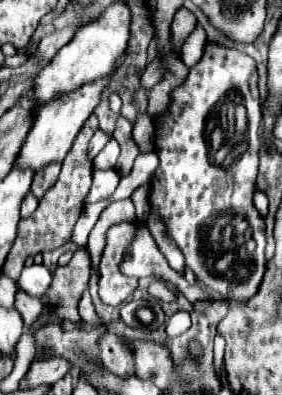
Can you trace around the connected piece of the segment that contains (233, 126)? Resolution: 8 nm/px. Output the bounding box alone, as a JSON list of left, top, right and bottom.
[150,43,266,299]

